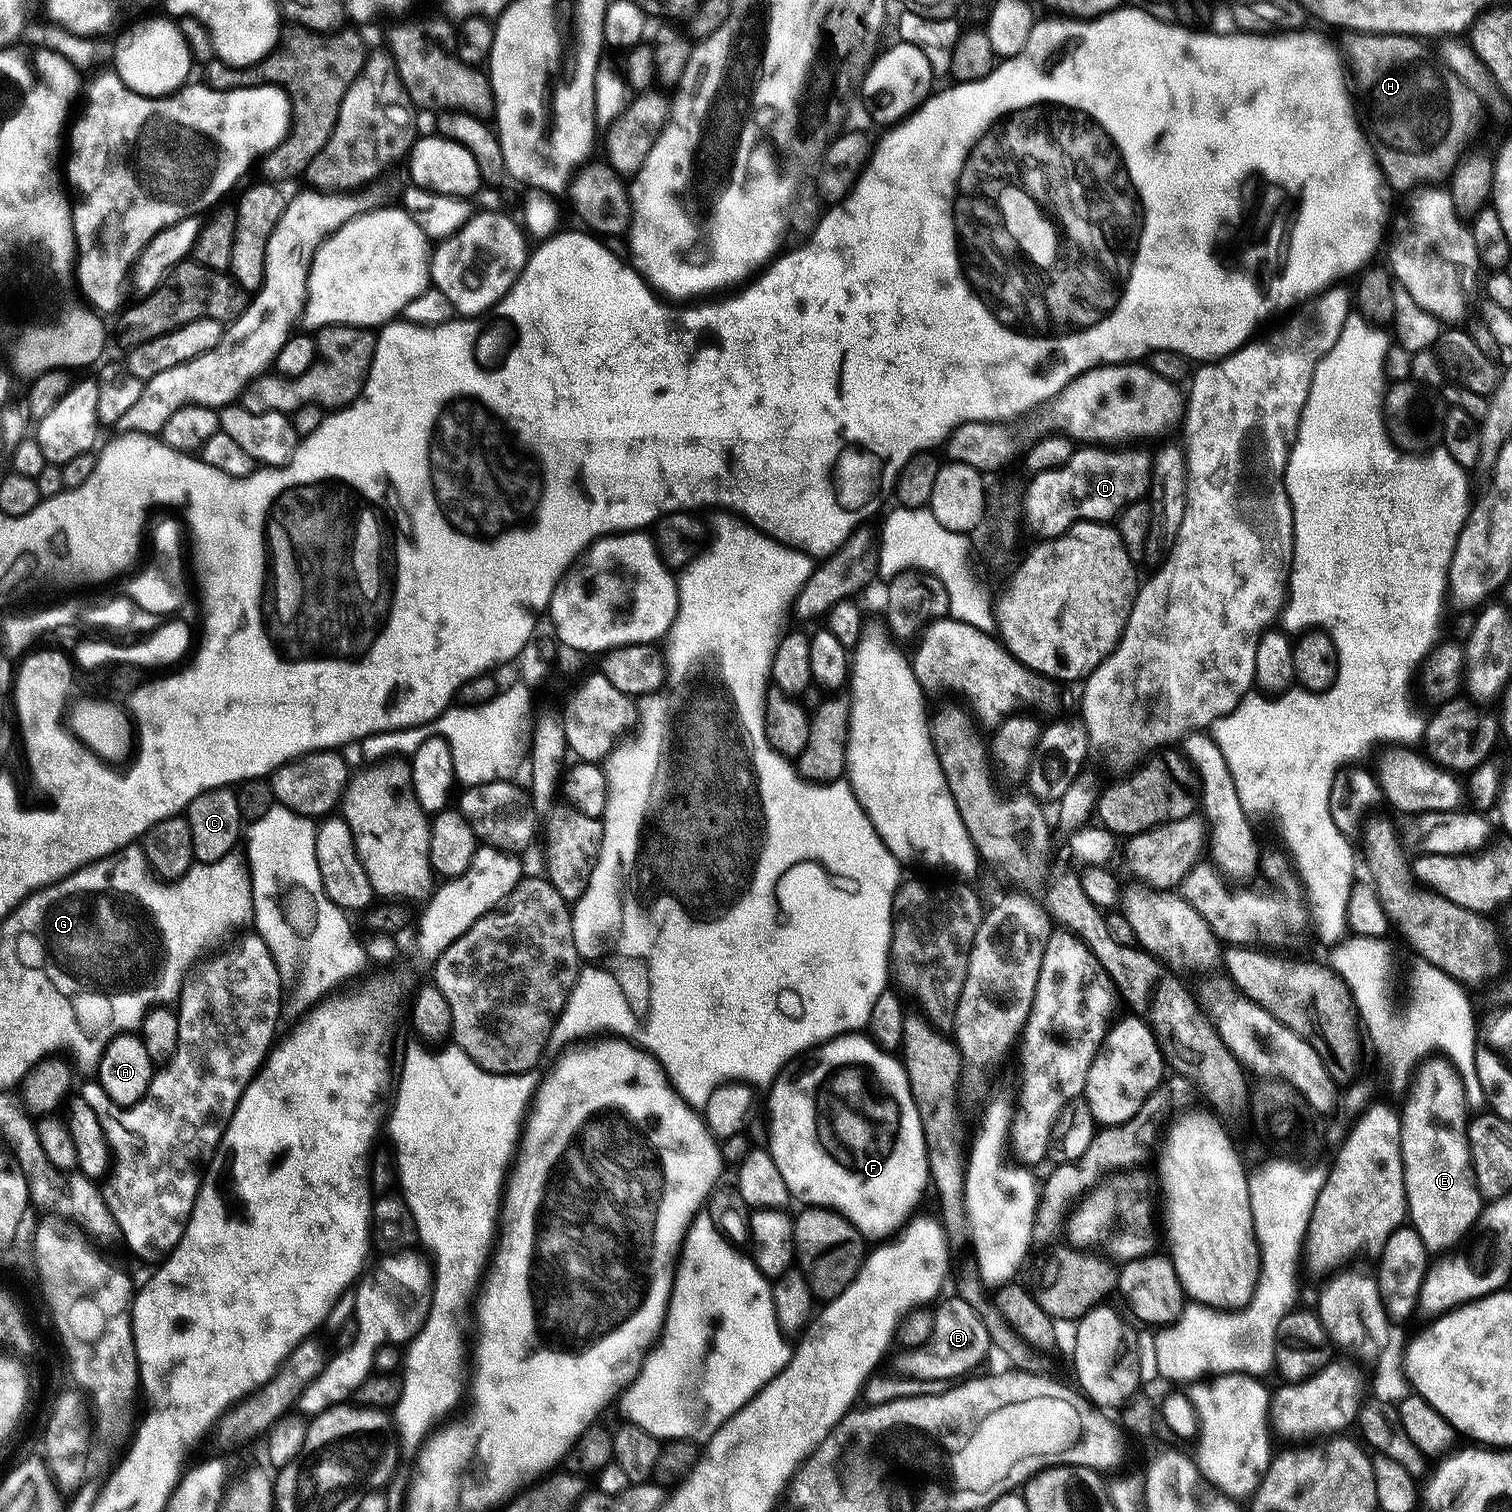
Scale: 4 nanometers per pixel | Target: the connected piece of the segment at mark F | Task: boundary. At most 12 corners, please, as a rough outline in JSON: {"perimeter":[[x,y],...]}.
{"perimeter":[[836,1036],[770,1085],[789,1197],[865,1238],[930,1188],[904,1065]]}

